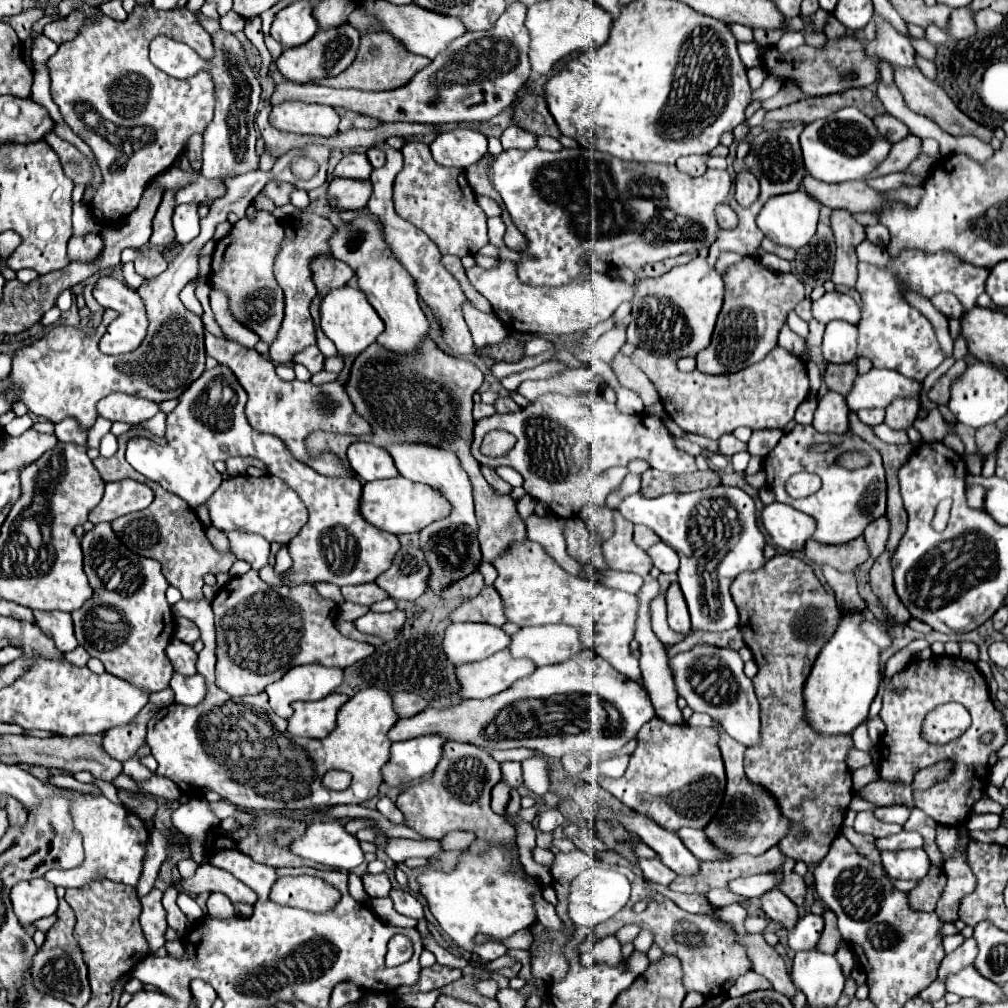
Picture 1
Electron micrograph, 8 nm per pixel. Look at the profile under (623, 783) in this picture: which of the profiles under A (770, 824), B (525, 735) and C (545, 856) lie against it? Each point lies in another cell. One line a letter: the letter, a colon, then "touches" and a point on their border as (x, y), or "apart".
A: touches (725, 776)
B: touches (642, 726)
C: apart

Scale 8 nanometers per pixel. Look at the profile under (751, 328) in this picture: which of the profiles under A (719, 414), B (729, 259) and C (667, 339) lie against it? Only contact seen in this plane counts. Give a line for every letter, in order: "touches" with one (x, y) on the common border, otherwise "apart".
A: touches (736, 371)
B: touches (732, 265)
C: touches (716, 319)

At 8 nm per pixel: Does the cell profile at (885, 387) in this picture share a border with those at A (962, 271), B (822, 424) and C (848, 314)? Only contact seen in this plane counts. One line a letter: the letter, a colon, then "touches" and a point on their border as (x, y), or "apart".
A: touches (897, 372)
B: touches (847, 404)
C: apart

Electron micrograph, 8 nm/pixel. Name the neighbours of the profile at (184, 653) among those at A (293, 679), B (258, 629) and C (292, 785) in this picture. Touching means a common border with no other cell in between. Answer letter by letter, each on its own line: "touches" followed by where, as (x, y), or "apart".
A: apart
B: apart
C: touches (196, 663)

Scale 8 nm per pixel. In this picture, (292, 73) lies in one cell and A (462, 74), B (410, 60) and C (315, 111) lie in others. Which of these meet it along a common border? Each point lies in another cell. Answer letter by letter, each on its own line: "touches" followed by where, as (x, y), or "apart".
A: touches (297, 82)
B: touches (345, 68)
C: apart

